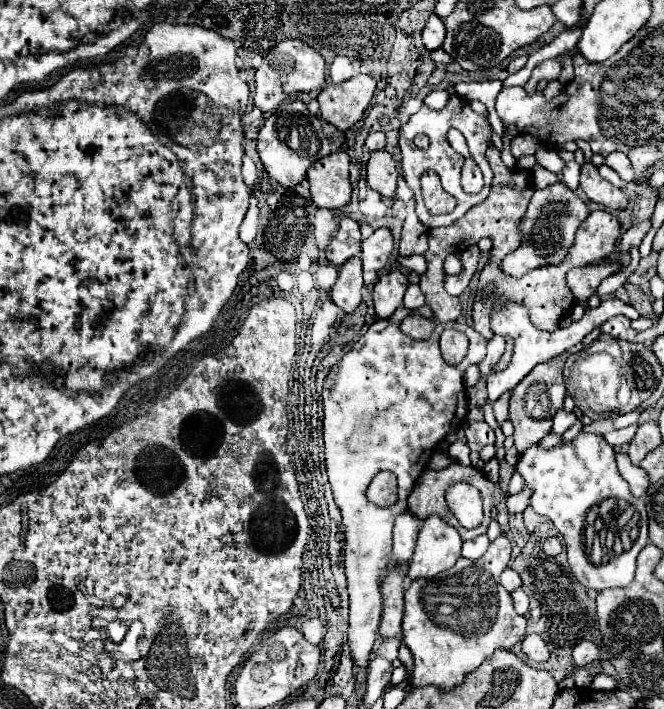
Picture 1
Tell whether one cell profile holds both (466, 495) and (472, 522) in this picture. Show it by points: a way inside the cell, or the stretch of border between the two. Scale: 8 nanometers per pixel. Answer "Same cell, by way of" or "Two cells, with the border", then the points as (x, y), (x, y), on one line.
Same cell, by way of (471, 509)

